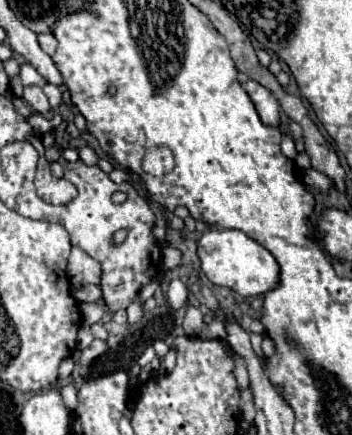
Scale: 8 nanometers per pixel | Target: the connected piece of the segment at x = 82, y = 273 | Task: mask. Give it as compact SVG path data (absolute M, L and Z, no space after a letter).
M72 247L70 259L68 259L68 279L76 285L86 285L86 283L96 283L100 285L100 263L86 255L82 249Z

